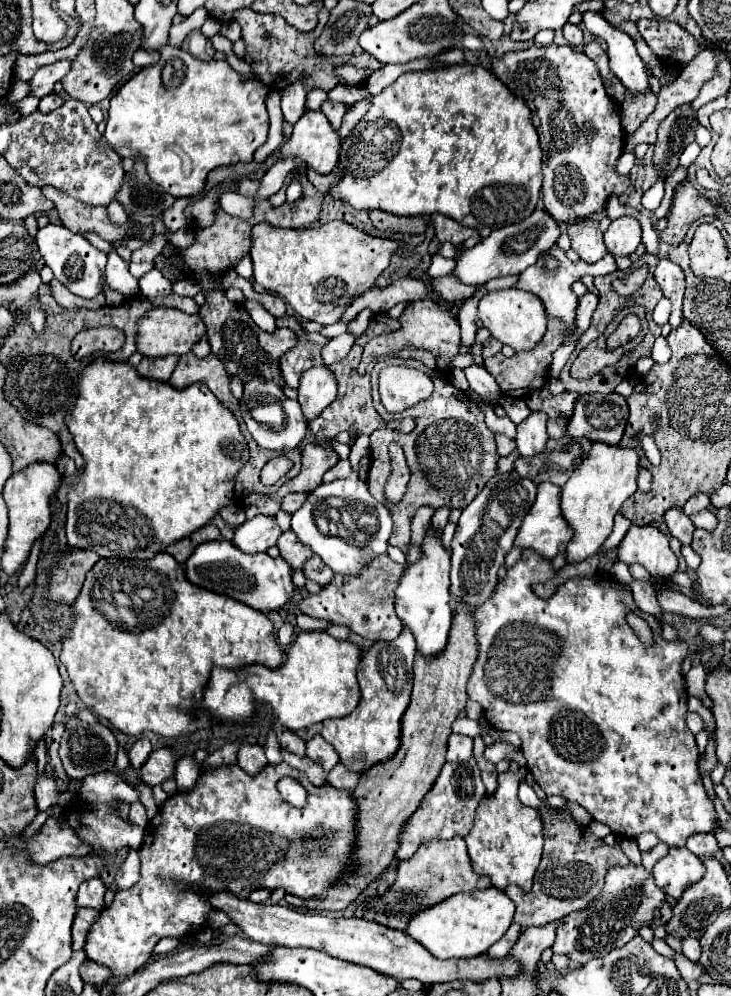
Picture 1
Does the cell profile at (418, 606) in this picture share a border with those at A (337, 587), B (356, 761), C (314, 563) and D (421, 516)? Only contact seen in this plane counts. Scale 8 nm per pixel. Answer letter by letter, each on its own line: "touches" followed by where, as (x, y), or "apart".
A: touches (394, 598)
B: touches (414, 637)
C: apart
D: touches (423, 534)

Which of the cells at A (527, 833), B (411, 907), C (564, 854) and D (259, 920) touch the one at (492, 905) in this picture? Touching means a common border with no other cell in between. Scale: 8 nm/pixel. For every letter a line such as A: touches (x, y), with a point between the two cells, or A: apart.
A: touches (498, 887)
B: touches (443, 900)
C: touches (513, 903)
D: touches (438, 957)

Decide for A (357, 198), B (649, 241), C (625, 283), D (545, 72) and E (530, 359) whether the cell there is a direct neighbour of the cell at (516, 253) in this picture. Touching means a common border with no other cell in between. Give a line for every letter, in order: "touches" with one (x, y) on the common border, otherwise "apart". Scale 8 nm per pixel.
A: touches (509, 224)
B: apart
C: apart
D: touches (551, 215)
E: apart

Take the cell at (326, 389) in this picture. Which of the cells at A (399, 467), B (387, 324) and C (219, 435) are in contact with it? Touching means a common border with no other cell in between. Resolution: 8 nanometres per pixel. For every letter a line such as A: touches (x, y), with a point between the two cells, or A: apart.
A: apart
B: touches (335, 396)
C: apart

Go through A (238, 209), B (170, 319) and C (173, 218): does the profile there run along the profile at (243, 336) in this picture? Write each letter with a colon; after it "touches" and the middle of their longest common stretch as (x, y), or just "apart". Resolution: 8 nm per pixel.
A: apart
B: touches (203, 323)
C: apart

